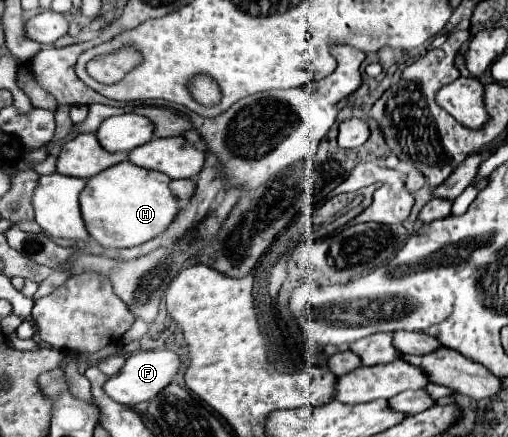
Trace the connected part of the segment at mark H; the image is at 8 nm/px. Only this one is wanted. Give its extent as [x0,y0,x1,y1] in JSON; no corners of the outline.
[79,160,179,250]

